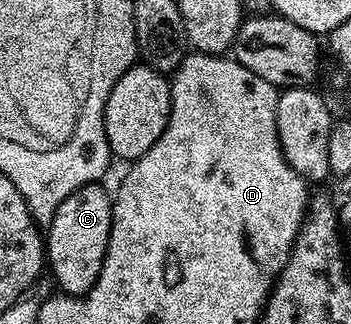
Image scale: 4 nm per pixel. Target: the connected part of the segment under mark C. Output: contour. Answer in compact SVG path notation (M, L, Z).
M99 182L88 183L85 187L74 189L62 205L58 205L58 213L46 225L46 267L56 278L61 292L66 295L85 295L98 281L98 273L102 273L102 261L106 257L106 249L112 232L113 196Z

